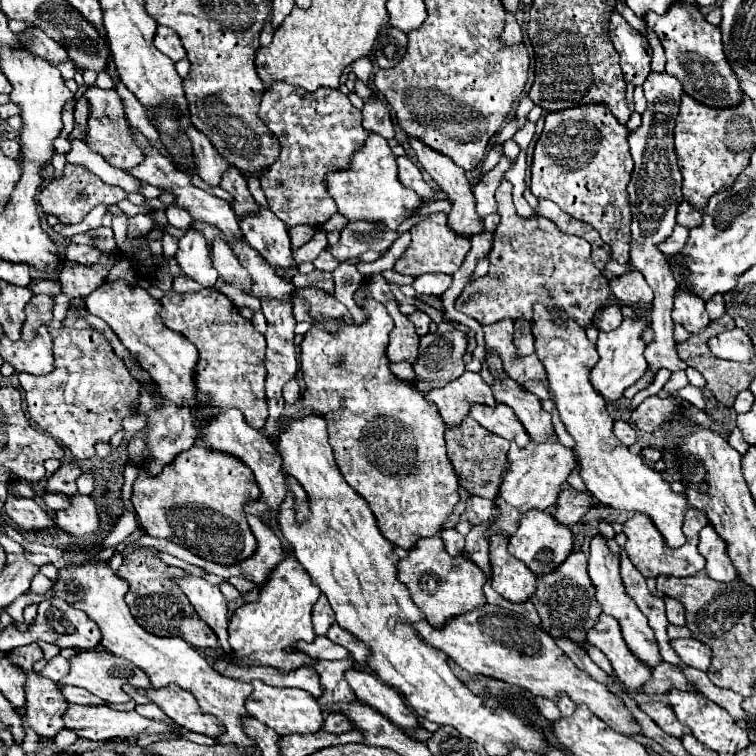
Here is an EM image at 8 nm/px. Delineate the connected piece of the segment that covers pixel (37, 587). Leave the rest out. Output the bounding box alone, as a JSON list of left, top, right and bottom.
[30,572,54,594]

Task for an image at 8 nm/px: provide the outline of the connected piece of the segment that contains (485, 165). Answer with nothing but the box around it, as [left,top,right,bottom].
[482,142,502,174]

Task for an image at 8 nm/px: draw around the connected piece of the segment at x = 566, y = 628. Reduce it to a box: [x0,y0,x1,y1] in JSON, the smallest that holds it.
[530,548,602,648]

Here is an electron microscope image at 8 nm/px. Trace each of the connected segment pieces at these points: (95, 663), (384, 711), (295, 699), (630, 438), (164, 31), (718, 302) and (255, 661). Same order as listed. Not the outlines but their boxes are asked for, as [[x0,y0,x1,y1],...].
[[60,650,152,702],[346,668,418,730],[246,680,324,736],[614,420,636,446],[154,26,186,62],[706,294,726,320],[228,554,322,672]]

